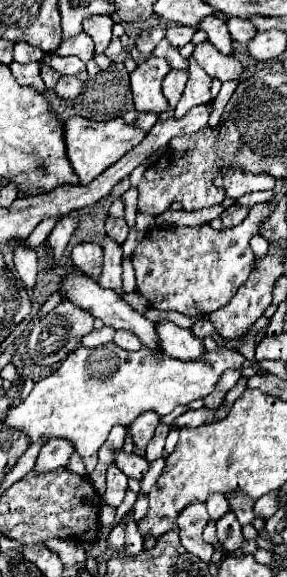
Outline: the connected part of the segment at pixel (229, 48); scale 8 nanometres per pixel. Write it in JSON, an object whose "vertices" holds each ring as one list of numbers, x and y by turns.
{"vertices":[[208,16,206,20,202,20,200,28,208,34,208,40,226,56,232,56,234,54,234,46,232,46,232,36,228,32,228,26,226,26,226,20,222,18,214,18,214,16]]}

